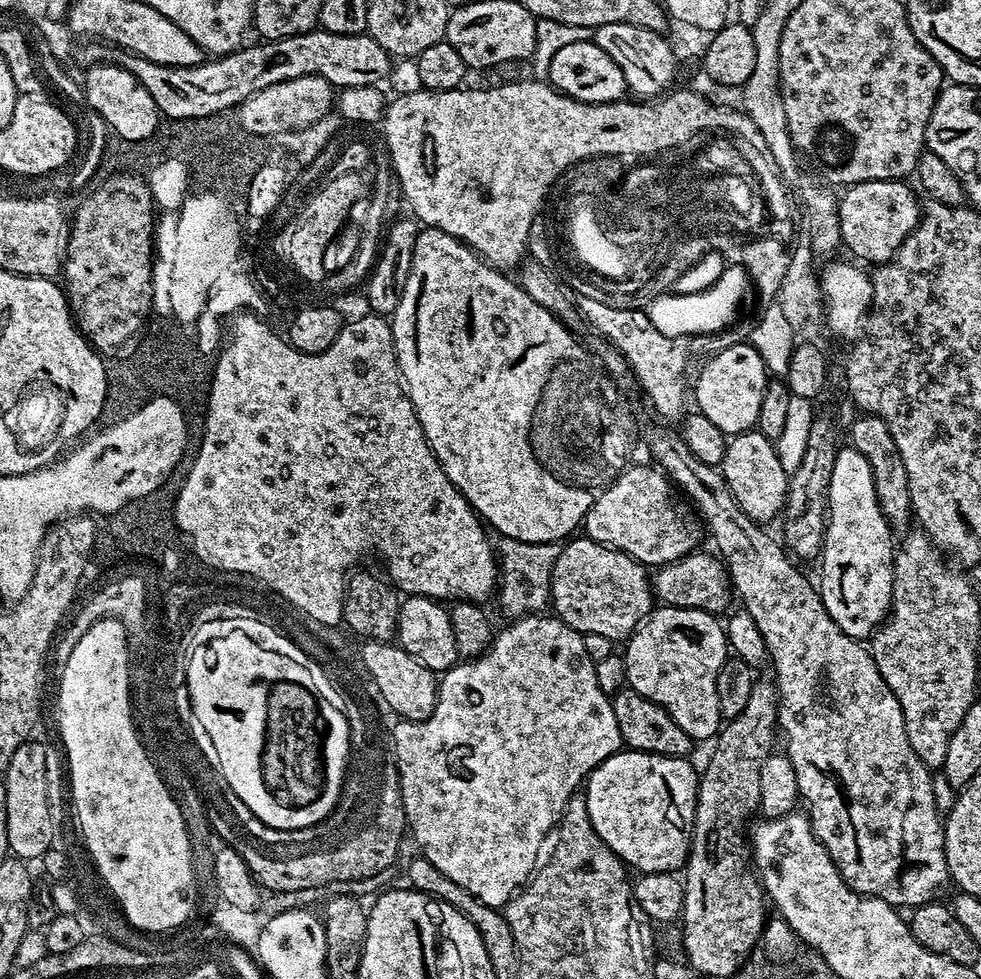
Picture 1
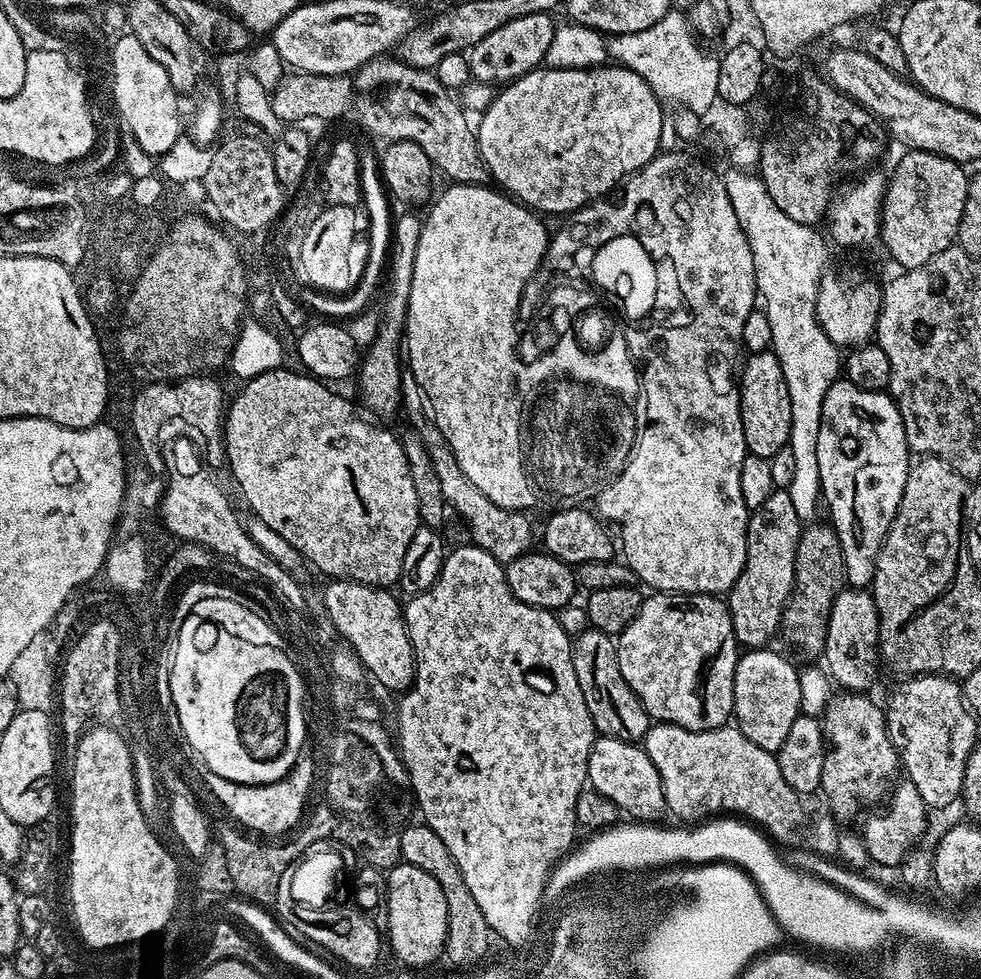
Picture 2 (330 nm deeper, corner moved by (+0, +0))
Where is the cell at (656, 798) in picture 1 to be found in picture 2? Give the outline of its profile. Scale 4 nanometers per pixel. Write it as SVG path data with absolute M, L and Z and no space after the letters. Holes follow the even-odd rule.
M597 735L588 759L588 784L598 794L606 794L633 821L656 822L661 819L660 815L665 815L662 778L658 778L654 762L650 762L639 743Z

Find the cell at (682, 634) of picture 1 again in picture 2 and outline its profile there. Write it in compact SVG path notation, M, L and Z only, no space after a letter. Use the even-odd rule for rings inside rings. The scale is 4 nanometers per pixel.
M652 594L652 597L649 595L644 605L638 610L634 622L630 622L630 626L626 626L626 630L620 633L616 640L616 653L618 654L618 670L622 670L622 678L626 678L630 690L638 694L642 706L653 721L677 724L695 732L709 732L715 728L723 728L729 723L734 702L734 670L738 659L738 645L732 619L728 613L728 605L723 599L712 594Z

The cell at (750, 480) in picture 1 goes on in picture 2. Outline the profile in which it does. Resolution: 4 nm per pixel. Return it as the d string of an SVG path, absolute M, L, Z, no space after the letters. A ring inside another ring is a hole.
M787 490L772 492L762 506L751 509L746 566L726 596L737 645L748 650L762 648L775 632L777 635L781 631L780 620L794 586L794 562L801 531L802 522Z

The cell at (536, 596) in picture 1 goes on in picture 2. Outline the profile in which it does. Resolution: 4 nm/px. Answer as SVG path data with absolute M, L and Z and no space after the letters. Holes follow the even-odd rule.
M405 371L401 375L400 402L402 416L408 419L407 427L416 432L418 438L422 438L422 446L426 446L430 454L430 464L434 466L434 474L438 474L438 483L442 485L442 494L446 502L450 502L450 506L454 506L456 513L464 519L468 533L472 535L472 543L477 548L486 550L486 554L490 554L499 564L505 566L514 558L523 556L533 547L532 524L527 520L527 515L524 512L494 506L494 502L490 502L490 498L486 498L486 494L482 494L482 490L478 490L478 486L474 486L474 482L470 482L470 478L462 474L462 466L458 466L454 450L450 450L446 438L442 438L442 430L438 430L434 422L432 410L428 407L428 399L412 372Z

